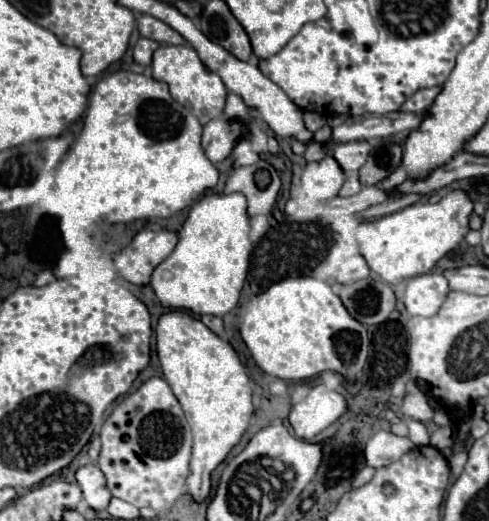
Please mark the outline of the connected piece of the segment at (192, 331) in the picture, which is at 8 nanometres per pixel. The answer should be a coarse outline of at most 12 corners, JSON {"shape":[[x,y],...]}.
{"shape":[[188,311],[156,325],[162,373],[192,427],[186,491],[254,415],[232,345]]}

